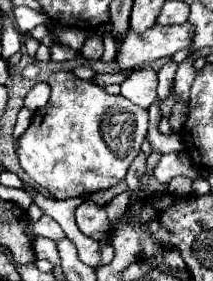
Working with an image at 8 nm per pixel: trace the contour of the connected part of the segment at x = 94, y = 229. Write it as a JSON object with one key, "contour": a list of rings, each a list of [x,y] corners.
{"contour":[[[81,203],[75,211],[77,227],[91,239],[103,241],[109,237],[109,223],[105,207],[99,207],[95,203]]]}

